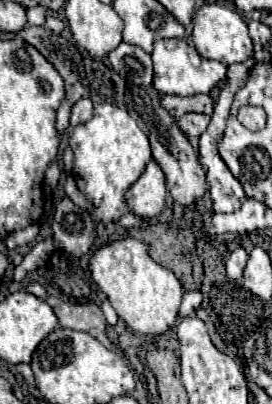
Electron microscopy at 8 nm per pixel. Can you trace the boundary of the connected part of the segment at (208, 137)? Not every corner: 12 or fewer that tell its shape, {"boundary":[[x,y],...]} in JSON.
{"boundary":[[231,64],[207,132],[199,160],[209,178],[215,212],[239,210],[247,200],[241,182],[217,156],[233,96],[249,68]]}

